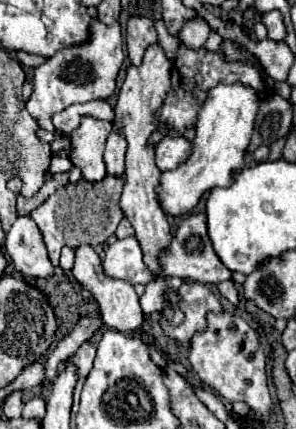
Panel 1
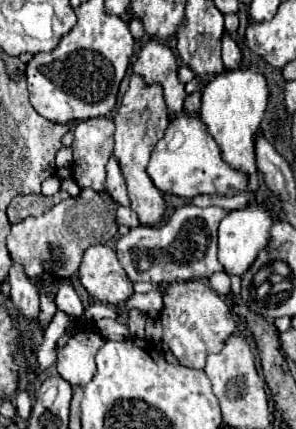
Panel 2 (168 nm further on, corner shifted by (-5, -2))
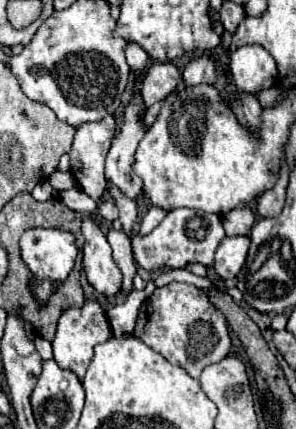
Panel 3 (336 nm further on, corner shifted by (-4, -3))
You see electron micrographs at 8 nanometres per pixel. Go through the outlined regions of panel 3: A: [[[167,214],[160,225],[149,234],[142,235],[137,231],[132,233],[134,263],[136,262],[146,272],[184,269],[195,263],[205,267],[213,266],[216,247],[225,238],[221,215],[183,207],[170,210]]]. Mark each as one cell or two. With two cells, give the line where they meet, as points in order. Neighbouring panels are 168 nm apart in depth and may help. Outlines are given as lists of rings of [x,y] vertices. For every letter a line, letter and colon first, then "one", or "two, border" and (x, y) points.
A: one

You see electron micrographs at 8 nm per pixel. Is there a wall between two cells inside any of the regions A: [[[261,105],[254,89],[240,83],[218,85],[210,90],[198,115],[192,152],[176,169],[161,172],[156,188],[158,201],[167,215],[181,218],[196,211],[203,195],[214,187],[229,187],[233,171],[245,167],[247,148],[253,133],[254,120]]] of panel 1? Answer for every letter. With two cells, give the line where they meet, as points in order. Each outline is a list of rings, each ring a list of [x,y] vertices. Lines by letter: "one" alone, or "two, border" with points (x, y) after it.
A: one

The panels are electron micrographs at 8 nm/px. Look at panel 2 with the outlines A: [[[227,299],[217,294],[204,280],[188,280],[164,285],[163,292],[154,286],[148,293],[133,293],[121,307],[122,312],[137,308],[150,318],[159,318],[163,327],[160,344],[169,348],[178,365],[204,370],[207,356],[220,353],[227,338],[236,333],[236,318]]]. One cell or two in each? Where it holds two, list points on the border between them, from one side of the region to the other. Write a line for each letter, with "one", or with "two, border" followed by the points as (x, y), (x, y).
A: two, border (162, 292), (162, 307), (158, 317)

